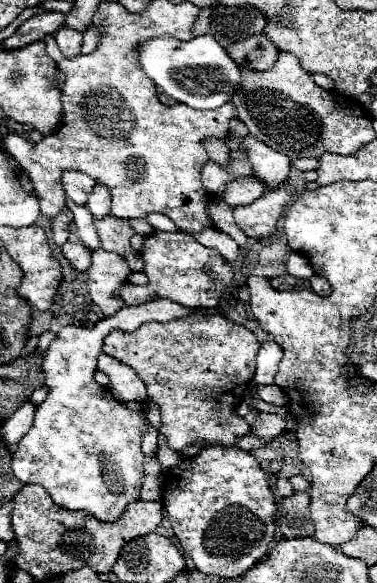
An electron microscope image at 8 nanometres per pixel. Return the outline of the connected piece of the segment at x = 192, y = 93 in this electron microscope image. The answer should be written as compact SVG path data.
M209 35L193 37L191 41L177 41L173 37L151 39L141 45L139 59L159 93L167 93L193 109L217 109L231 99L237 87L241 87L241 67Z

